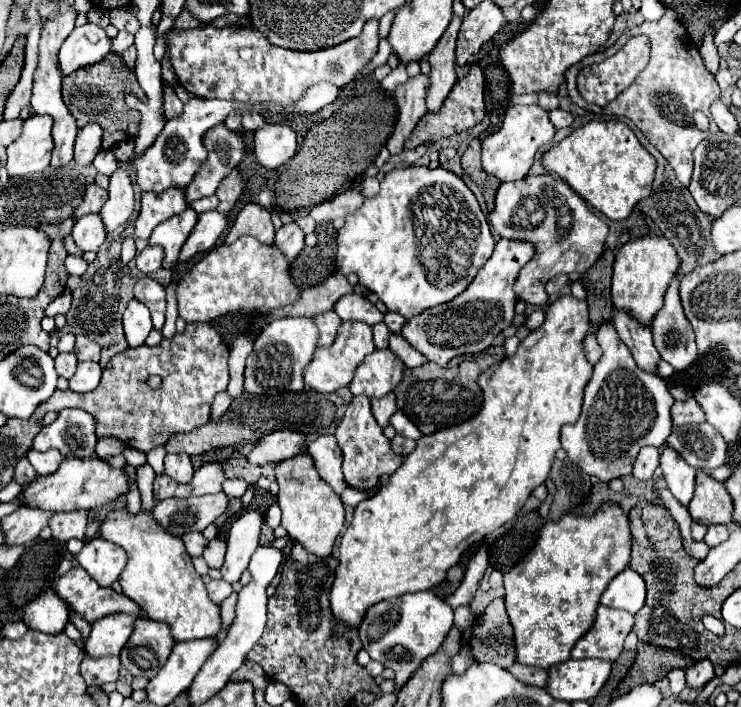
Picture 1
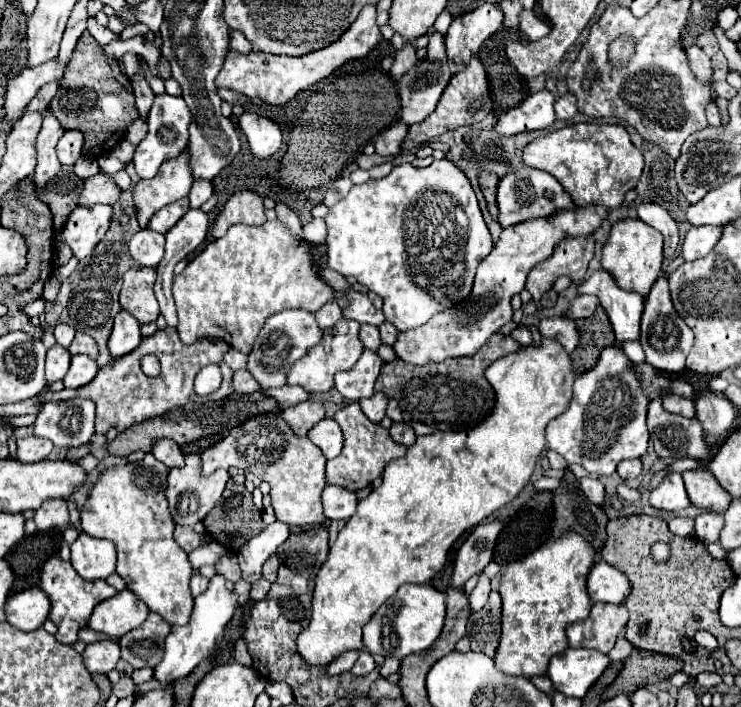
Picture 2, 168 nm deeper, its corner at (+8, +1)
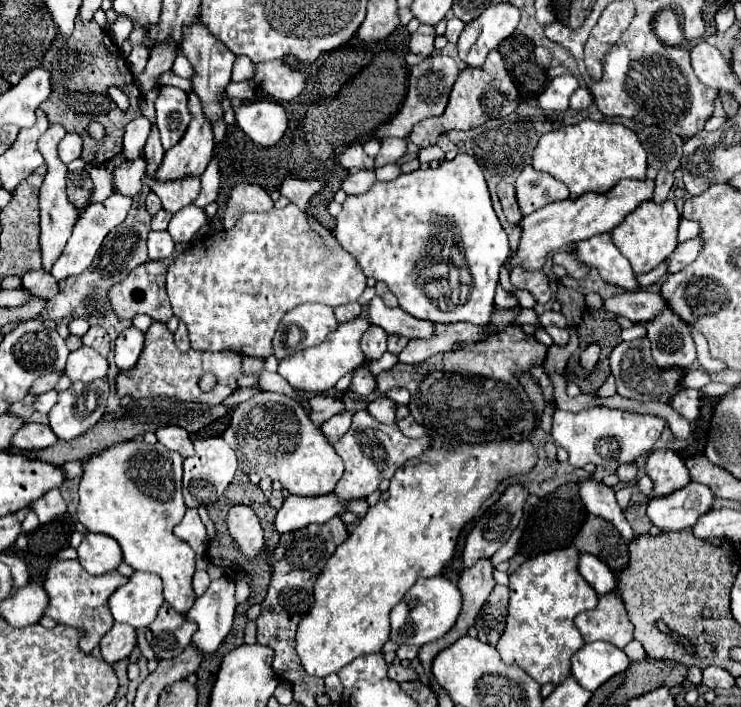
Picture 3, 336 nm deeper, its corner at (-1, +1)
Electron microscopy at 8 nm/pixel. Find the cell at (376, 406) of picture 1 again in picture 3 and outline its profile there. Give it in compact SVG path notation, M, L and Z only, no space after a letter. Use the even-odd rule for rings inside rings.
M379 397L371 401L367 411L381 423L387 423L387 425L395 423L395 403L391 403L389 397Z

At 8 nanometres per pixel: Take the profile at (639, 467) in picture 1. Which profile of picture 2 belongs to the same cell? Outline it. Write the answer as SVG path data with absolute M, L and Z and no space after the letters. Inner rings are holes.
M628 459L628 461L622 461L618 465L618 475L626 481L626 479L634 479L642 473L642 461L640 459Z

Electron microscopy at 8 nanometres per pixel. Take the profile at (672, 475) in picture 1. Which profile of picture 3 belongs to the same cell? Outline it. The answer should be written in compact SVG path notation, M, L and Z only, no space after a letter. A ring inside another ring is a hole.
M691 481L683 491L667 495L667 499L655 499L647 505L649 521L663 533L681 531L693 527L697 519L713 509L715 495L707 485Z

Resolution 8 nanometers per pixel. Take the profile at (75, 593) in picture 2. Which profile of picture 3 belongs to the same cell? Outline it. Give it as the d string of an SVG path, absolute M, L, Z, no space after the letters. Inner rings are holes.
M73 559L73 561L53 561L47 569L47 579L43 583L45 591L49 593L49 605L45 609L45 615L49 615L55 623L83 627L85 637L81 639L79 647L81 647L83 653L89 655L99 645L103 635L113 627L115 619L109 611L107 601L115 593L115 589L125 585L125 583L127 583L127 579L119 571L111 571L111 573L99 575L99 577L93 577L77 563L77 559Z

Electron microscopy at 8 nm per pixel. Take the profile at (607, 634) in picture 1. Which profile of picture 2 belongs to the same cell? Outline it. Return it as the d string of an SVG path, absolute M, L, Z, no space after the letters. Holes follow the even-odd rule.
M594 603L586 621L578 621L568 627L568 645L578 649L596 649L608 653L616 639L624 633L628 621L628 611L624 605Z

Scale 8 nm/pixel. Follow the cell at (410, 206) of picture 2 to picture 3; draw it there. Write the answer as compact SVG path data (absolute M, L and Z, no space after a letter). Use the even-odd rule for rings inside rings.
M459 153L453 161L445 161L437 169L403 173L389 183L377 181L363 195L349 195L337 215L333 235L357 257L367 277L375 277L389 285L391 293L399 299L401 309L413 317L437 323L471 321L473 325L485 325L491 321L499 269L511 255L511 249L507 233L493 211L483 171L471 155Z

